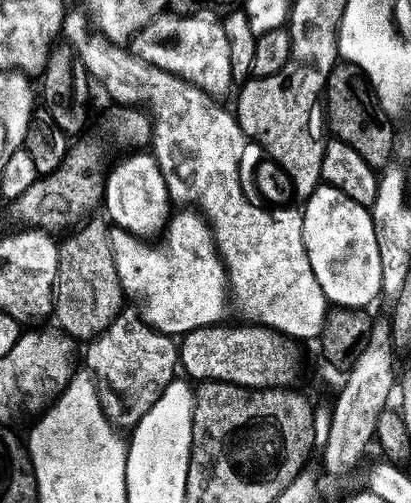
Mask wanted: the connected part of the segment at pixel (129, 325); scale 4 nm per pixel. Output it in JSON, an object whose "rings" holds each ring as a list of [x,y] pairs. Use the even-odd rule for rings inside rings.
{"rings":[[[125,308],[97,338],[87,343],[87,369],[91,370],[105,387],[108,385],[112,389],[109,394],[107,391],[103,395],[102,401],[104,411],[117,427],[135,426],[139,418],[146,416],[154,400],[158,400],[158,396],[162,396],[164,389],[177,377],[178,346],[172,342],[174,341],[169,335],[155,330],[131,308]]]}

